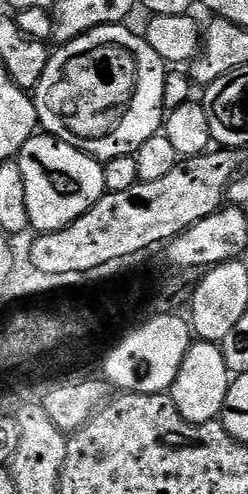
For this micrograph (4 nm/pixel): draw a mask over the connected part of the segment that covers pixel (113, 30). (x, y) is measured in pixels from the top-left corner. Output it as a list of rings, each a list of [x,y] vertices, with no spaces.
[[[125,24],[105,25],[61,44],[51,54],[40,83],[32,91],[39,126],[52,137],[76,146],[104,163],[115,162],[138,152],[142,144],[164,125],[164,83],[167,62],[160,59],[145,36],[133,33]]]

